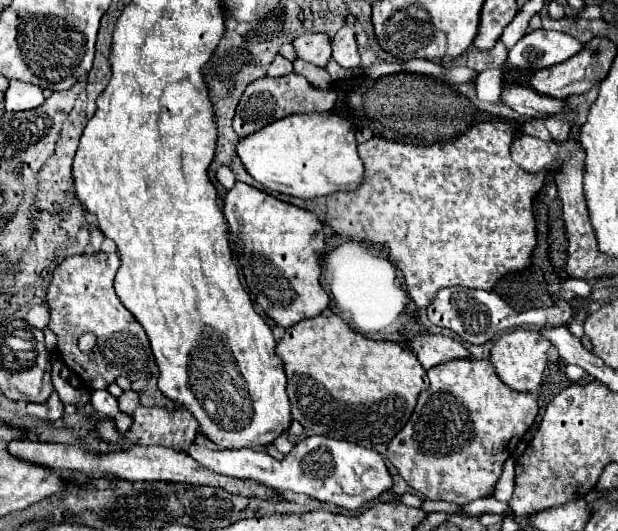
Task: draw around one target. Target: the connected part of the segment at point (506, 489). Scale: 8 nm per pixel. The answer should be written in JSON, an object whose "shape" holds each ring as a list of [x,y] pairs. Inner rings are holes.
{"shape":[[[509,457],[503,464],[502,474],[499,478],[493,496],[501,502],[508,502],[515,488],[515,462],[516,460]]]}

